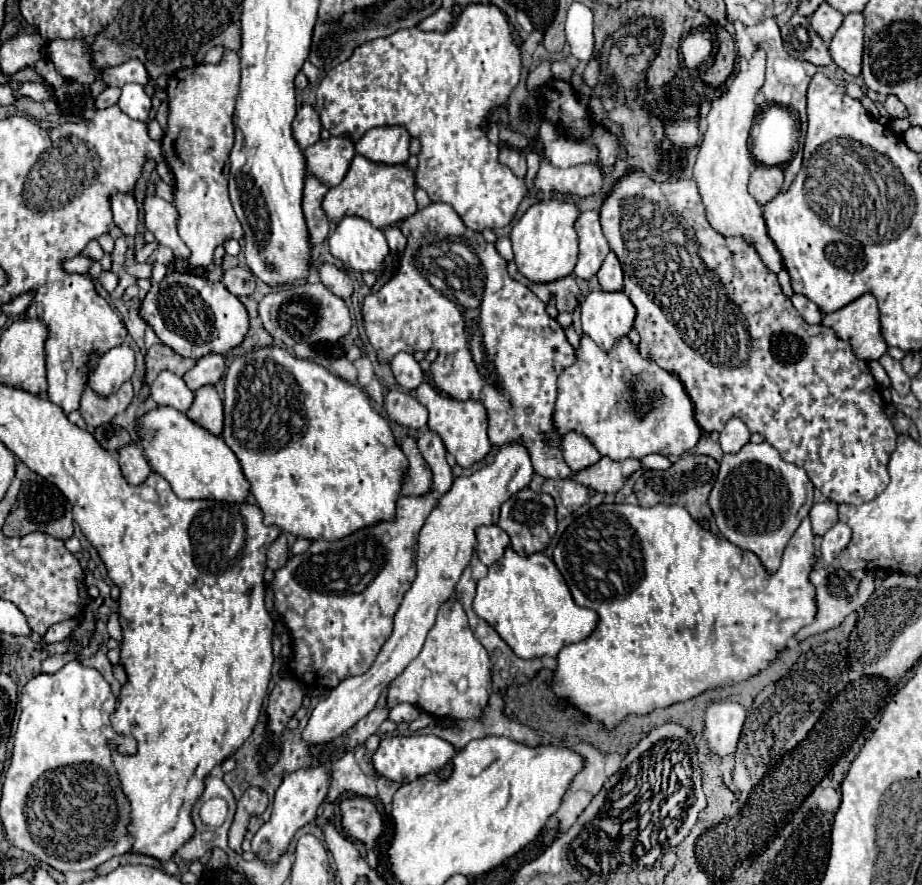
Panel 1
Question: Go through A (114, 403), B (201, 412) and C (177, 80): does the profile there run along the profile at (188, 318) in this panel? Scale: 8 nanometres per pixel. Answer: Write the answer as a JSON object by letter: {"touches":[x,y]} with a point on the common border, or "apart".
{"A":"apart","B":"apart","C":{"touches":[212,281]}}

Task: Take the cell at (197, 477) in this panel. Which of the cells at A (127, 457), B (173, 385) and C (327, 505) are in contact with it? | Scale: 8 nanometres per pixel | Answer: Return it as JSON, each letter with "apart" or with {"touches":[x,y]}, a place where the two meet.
{"A":{"touches":[144,457]},"B":{"touches":[172,407]},"C":{"touches":[238,463]}}

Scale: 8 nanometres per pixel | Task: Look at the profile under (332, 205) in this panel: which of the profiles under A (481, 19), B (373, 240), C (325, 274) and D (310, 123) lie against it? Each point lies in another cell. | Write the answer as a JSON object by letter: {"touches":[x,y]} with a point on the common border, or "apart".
{"A":{"touches":[415,178]},"B":{"touches":[360,217]},"C":"apart","D":"apart"}

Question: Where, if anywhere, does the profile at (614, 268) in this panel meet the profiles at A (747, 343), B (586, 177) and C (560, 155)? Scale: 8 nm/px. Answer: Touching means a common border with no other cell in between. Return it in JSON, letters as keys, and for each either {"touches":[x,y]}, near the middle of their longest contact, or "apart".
{"A":{"touches":[621,267]},"B":"apart","C":"apart"}

